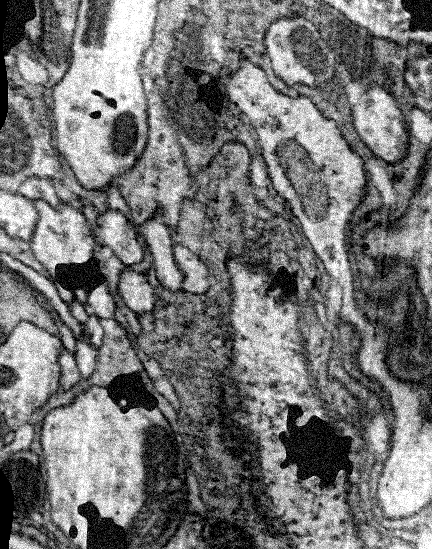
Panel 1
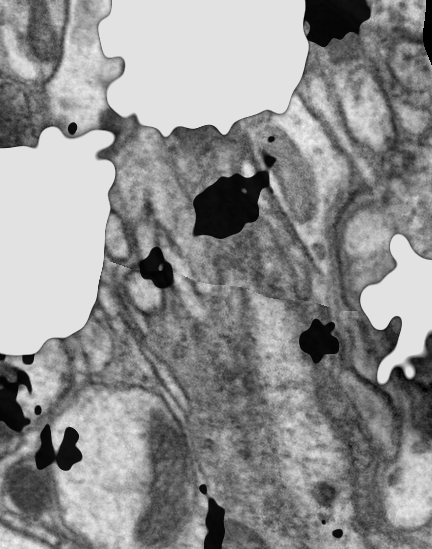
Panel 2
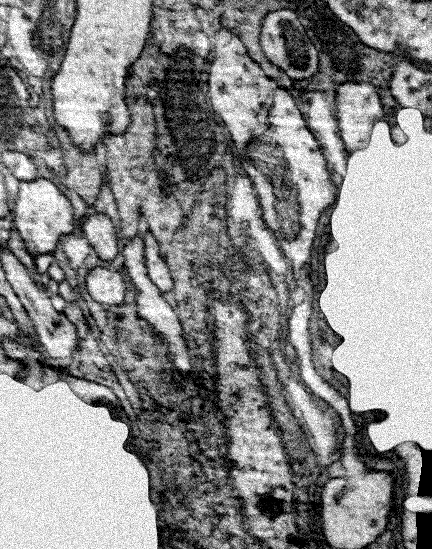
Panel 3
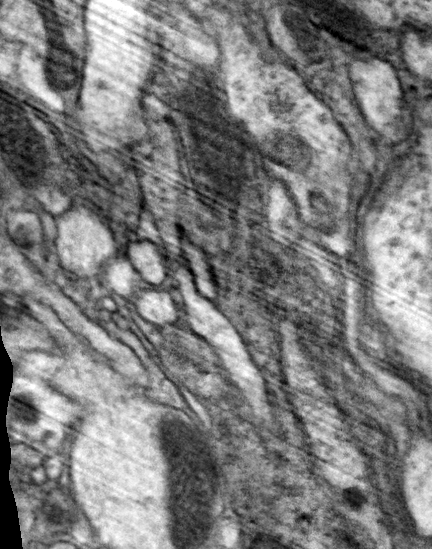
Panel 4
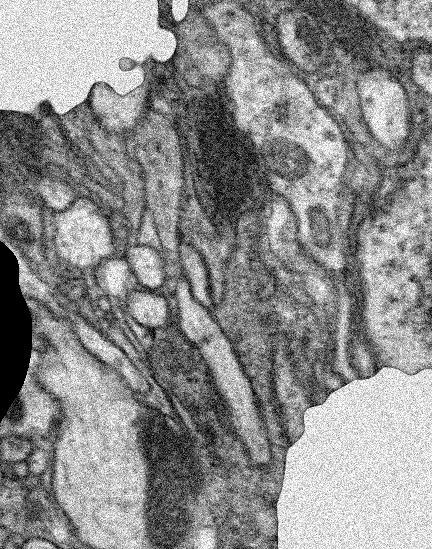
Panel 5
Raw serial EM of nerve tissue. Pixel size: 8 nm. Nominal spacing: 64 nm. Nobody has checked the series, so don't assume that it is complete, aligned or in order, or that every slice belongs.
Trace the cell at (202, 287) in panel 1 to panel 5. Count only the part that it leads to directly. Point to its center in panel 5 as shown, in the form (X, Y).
(196, 271)

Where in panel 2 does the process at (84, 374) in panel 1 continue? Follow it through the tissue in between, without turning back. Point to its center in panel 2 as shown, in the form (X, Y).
(98, 344)

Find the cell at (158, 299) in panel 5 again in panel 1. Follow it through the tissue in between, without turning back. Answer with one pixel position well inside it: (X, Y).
(135, 290)

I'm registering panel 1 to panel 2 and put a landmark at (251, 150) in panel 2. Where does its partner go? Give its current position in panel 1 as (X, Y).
(262, 153)

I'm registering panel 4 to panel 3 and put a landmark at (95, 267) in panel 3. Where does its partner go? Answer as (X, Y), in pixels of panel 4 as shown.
(144, 292)

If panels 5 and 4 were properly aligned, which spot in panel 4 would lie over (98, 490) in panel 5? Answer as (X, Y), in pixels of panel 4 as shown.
(116, 489)

